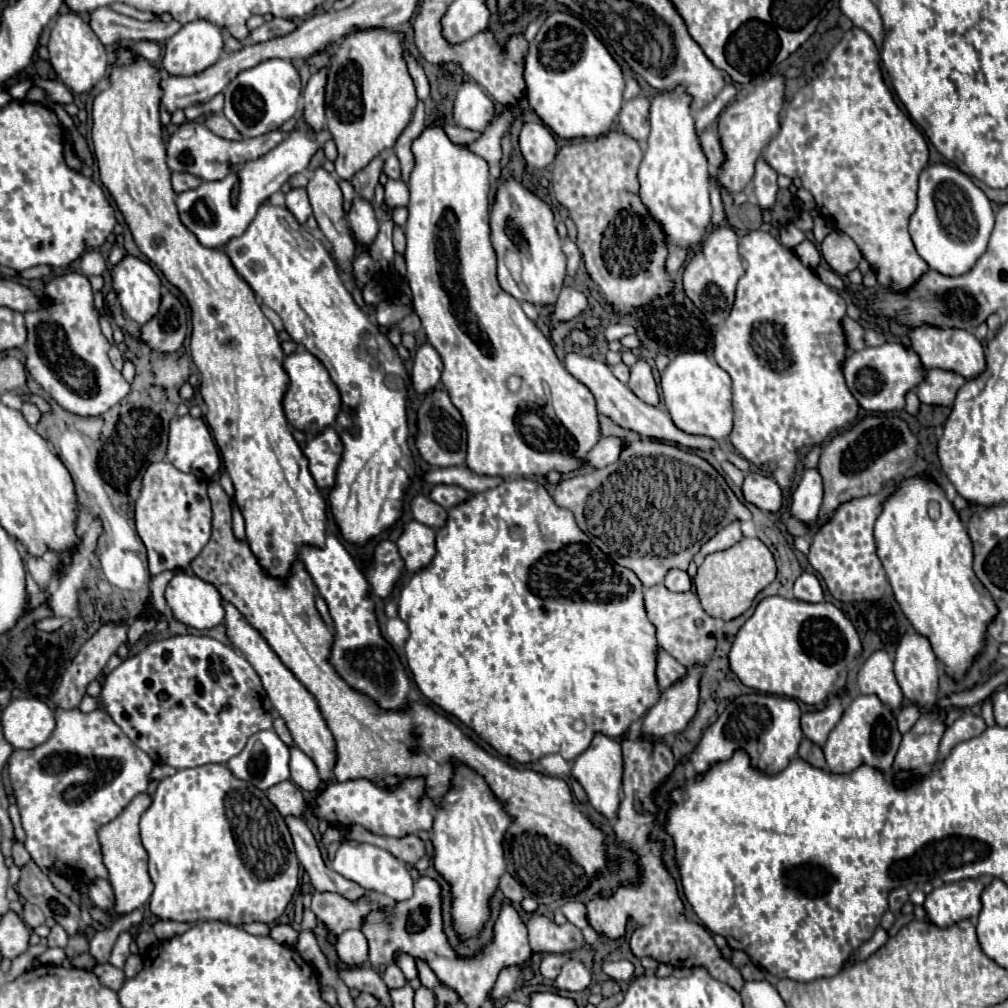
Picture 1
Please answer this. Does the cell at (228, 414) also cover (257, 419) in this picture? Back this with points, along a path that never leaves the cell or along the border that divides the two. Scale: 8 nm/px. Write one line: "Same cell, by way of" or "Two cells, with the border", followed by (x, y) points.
Same cell, by way of (236, 399)

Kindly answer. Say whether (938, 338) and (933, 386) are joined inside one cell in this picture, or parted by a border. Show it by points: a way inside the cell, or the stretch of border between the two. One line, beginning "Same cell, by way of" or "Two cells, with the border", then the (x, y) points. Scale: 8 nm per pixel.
Two cells, with the border (927, 369), (944, 369), (944, 371), (953, 371), (954, 373), (959, 373), (960, 375), (962, 375), (962, 377), (964, 377), (964, 379), (967, 380)

